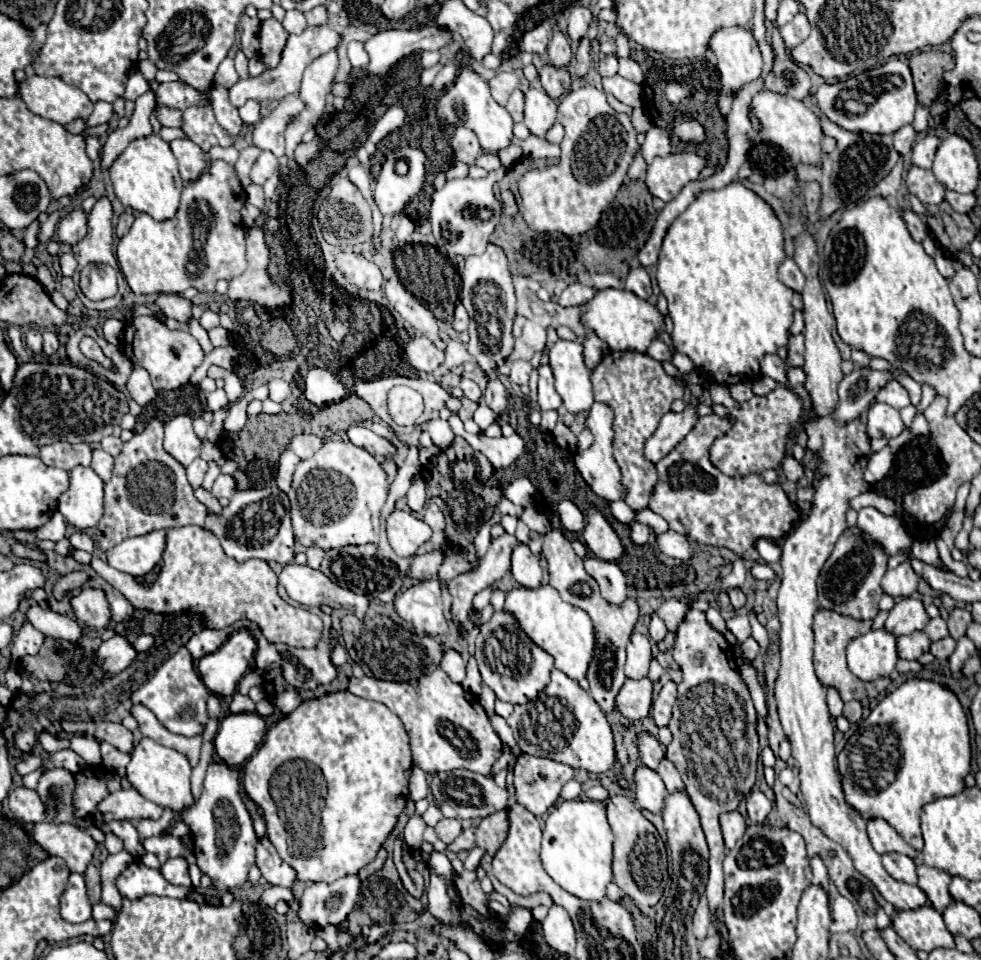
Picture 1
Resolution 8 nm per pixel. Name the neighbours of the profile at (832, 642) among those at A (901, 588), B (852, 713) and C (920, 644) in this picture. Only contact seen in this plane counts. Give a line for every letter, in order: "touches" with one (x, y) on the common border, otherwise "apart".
A: apart
B: touches (856, 700)
C: apart

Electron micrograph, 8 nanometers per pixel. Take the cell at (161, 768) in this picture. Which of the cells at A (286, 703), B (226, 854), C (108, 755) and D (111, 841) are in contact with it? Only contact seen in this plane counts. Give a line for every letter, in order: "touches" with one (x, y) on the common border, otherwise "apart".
A: apart
B: touches (189, 806)
C: touches (127, 764)
D: apart

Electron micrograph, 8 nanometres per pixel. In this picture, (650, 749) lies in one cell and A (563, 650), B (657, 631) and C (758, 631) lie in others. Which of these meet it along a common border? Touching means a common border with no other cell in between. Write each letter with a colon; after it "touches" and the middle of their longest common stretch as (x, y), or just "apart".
A: apart
B: apart
C: apart

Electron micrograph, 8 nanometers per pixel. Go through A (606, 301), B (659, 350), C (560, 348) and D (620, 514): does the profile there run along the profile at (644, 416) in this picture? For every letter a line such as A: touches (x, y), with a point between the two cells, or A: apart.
A: touches (628, 350)
B: touches (652, 357)
C: touches (592, 385)
D: touches (628, 506)

